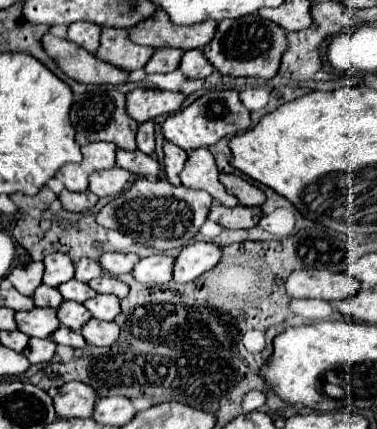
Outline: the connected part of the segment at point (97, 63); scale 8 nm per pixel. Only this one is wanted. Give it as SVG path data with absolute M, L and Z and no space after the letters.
M53 34L43 36L43 48L59 64L59 68L73 80L85 84L125 84L129 72L115 68L99 60L95 54L77 46L71 40L55 38Z

